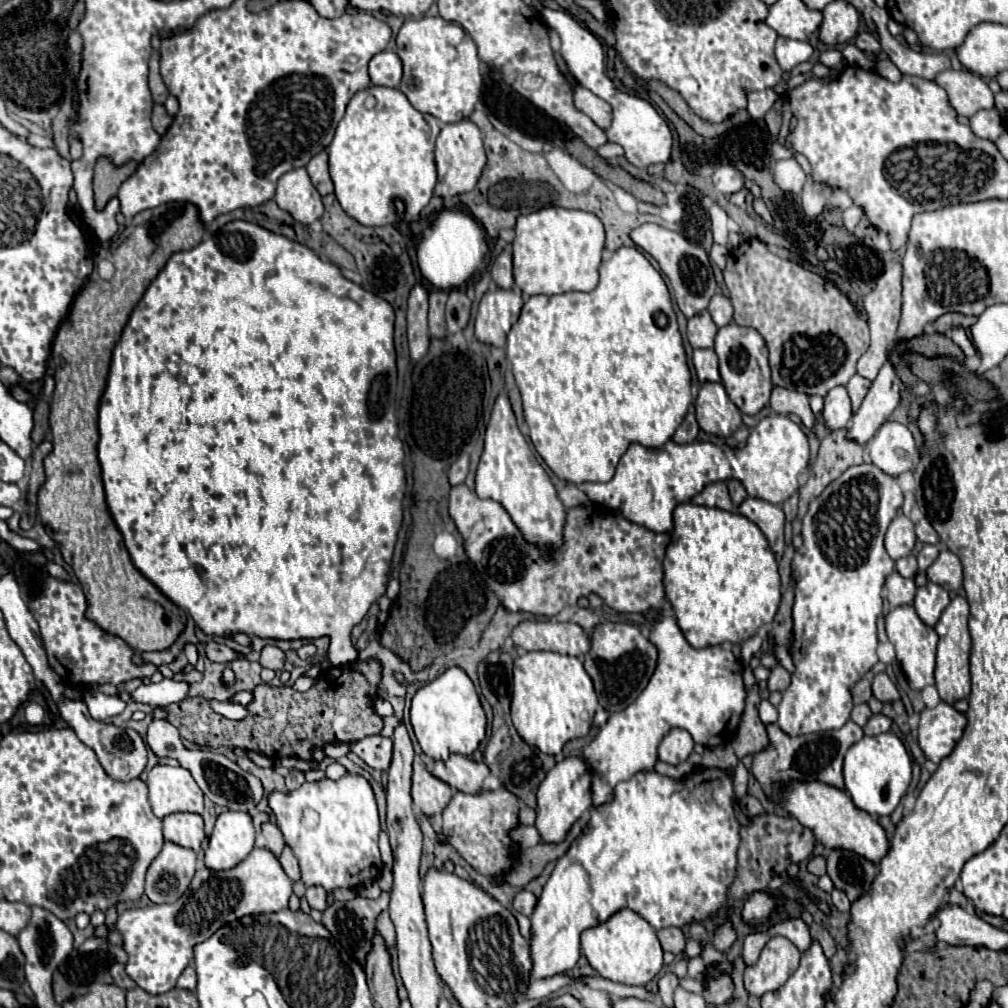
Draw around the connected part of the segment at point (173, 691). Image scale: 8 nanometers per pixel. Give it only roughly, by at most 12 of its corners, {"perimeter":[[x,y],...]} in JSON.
{"perimeter":[[162,679],[140,685],[132,697],[138,703],[170,705],[188,693],[188,683]]}

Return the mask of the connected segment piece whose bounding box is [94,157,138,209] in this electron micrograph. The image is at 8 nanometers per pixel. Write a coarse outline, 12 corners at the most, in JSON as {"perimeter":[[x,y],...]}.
{"perimeter":[[100,157],[94,169],[96,209],[102,209],[136,171],[138,161],[114,165]]}

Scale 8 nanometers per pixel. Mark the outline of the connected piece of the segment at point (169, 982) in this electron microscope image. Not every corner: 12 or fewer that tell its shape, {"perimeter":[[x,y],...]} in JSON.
{"perimeter":[[254,849],[198,867],[172,905],[126,909],[126,973],[176,987],[194,947],[226,923],[288,907],[292,881]]}

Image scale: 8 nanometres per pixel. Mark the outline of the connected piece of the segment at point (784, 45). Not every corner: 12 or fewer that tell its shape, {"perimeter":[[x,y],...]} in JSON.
{"perimeter":[[778,37],[776,59],[782,71],[808,61],[806,41]]}

